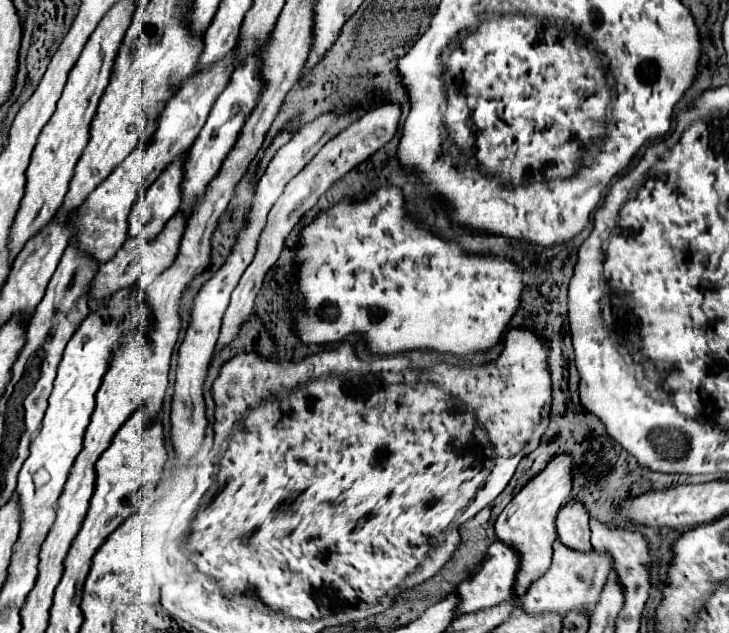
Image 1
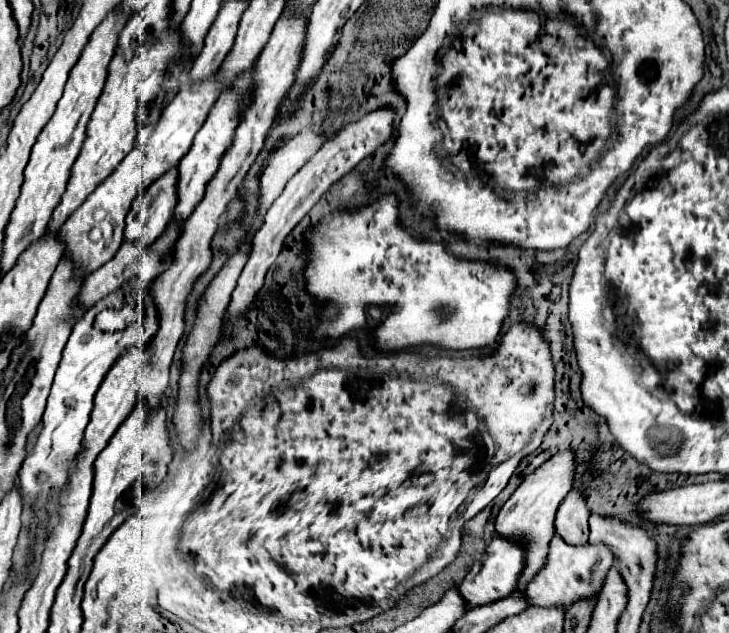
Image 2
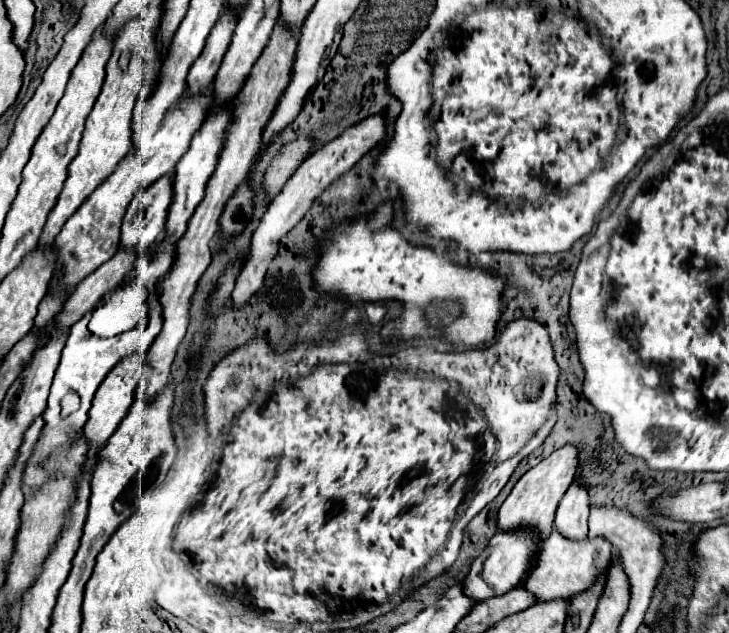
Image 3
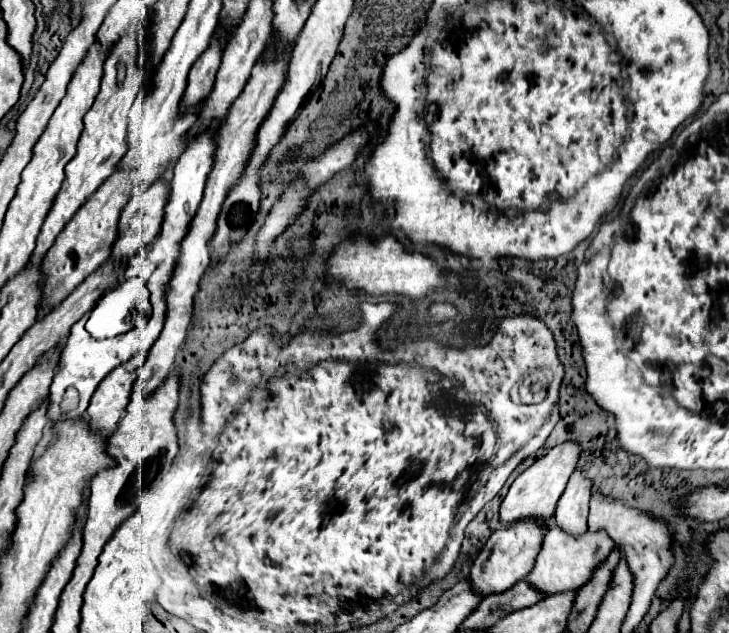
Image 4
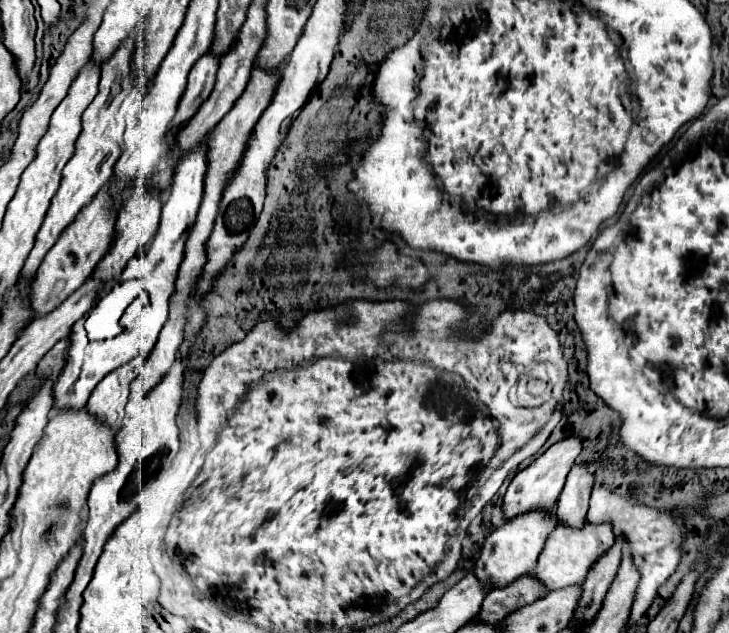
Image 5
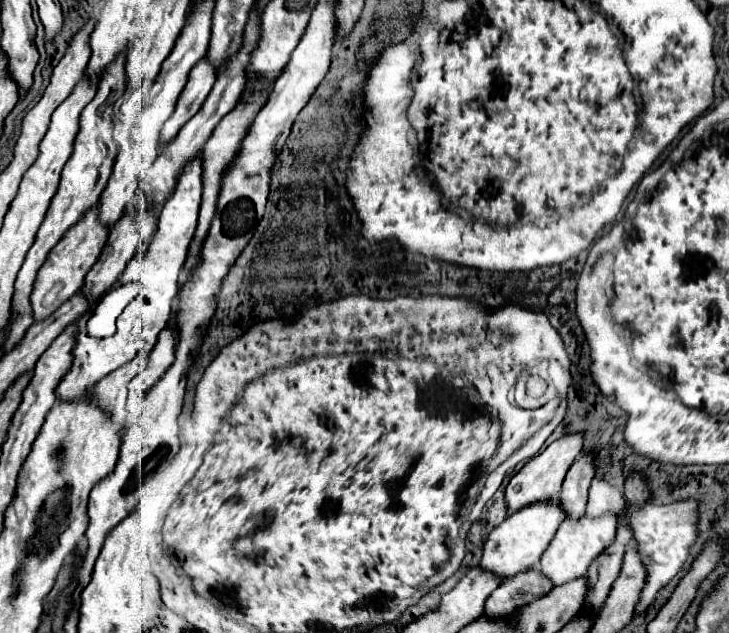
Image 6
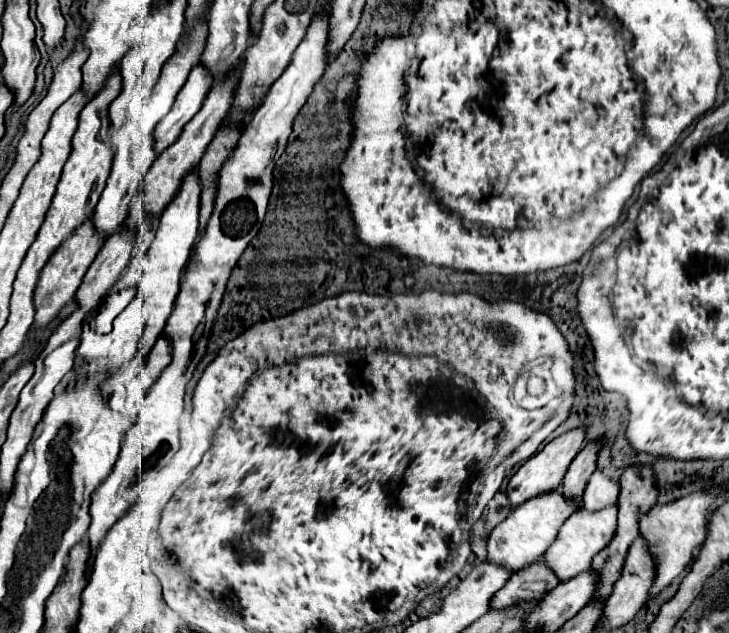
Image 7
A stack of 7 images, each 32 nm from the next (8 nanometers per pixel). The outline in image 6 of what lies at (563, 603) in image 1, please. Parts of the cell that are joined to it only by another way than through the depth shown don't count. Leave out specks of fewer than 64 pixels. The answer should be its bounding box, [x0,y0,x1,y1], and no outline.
[538,514,616,588]

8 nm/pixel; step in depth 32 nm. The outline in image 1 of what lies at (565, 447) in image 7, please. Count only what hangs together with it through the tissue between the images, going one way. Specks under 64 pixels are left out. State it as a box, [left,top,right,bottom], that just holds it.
[496,456,572,598]

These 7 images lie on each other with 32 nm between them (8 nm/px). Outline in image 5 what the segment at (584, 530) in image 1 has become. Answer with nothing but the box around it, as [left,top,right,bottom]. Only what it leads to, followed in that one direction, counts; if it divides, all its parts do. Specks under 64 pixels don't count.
[556,464,594,528]

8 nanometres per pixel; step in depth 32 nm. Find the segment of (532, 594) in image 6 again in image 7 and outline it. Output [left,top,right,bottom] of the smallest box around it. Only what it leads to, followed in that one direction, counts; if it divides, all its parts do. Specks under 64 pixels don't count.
[492,564,558,608]

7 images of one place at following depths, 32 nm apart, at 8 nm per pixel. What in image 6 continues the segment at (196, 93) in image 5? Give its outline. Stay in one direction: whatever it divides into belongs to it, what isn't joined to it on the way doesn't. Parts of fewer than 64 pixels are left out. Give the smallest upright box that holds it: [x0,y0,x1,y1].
[162,56,216,144]

